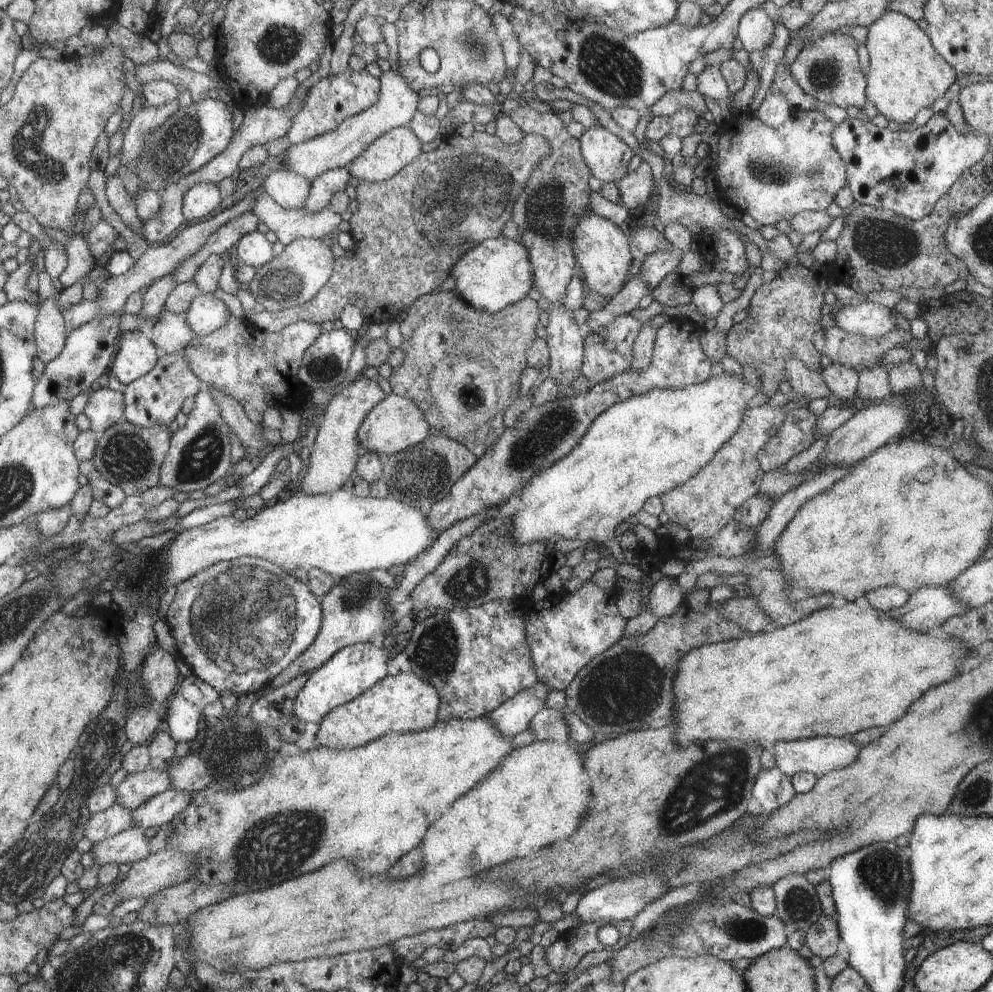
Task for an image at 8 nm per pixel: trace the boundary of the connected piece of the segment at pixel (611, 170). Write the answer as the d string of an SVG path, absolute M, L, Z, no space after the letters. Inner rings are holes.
M594 123L586 128L579 141L582 143L583 158L598 180L616 183L627 176L628 164L636 151L623 139Z

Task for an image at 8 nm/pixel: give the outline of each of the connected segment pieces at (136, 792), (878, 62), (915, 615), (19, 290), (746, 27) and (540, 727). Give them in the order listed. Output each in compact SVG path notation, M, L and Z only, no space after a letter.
M148 767L144 772L128 773L124 780L115 786L116 800L119 805L132 810L171 786L171 778L166 771Z
M887 10L876 22L873 22L868 29L865 46L869 52L868 68L868 94L880 114L883 114L888 120L895 120L900 124L912 122L918 110L932 106L932 102L942 96L950 86L957 82L959 73L950 66L936 52L930 37L918 27L915 19L908 18L908 15L898 11Z
M949 586L924 587L911 593L908 602L900 608L887 611L901 627L931 633L950 617L964 614L969 607L953 596Z
M32 240L29 246L29 257L26 262L19 264L14 272L9 276L5 292L8 294L8 300L28 299L33 303L40 303L39 295L26 288L26 281L32 270L36 268L36 257L40 254L40 245L37 240Z
M760 6L750 9L739 22L739 34L746 52L765 49L775 35L775 22Z
M543 708L535 714L529 729L536 741L570 742L563 710Z

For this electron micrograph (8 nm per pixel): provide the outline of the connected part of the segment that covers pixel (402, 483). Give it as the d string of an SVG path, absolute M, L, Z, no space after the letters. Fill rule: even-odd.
M428 435L418 445L404 449L382 458L383 480L388 484L392 499L408 503L423 513L427 513L432 505L442 501L455 482L472 469L478 462L478 456L463 443L446 435Z

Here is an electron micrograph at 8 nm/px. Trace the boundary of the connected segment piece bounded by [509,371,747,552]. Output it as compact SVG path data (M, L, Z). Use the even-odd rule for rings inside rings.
M724 371L721 376L709 378L706 382L698 383L697 385L690 385L683 389L652 389L643 395L636 395L630 397L627 401L619 402L618 404L611 406L606 412L596 417L594 424L590 426L587 433L580 440L579 444L575 446L572 452L568 453L566 457L556 461L554 465L550 465L547 469L540 470L536 473L527 485L523 486L520 491L520 498L524 503L522 510L517 510L515 515L511 518L512 526L509 534L511 539L516 545L530 545L536 541L548 541L549 539L561 539L567 540L580 540L580 542L586 542L591 540L597 540L596 544L602 546L604 543L612 552L620 552L620 546L618 541L621 537L619 534L614 534L614 530L617 530L618 524L624 523L624 520L628 516L634 516L642 510L644 502L652 496L661 496L664 492L671 491L677 486L683 485L686 481L690 481L695 474L700 472L703 466L706 466L719 448L739 429L740 423L743 420L743 414L746 406L746 400L742 395L744 388L743 377L733 377Z

